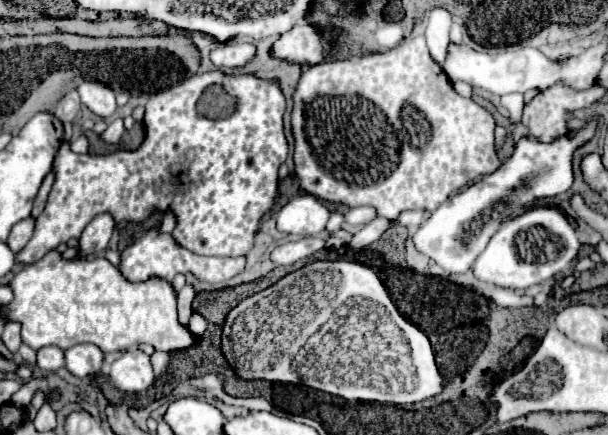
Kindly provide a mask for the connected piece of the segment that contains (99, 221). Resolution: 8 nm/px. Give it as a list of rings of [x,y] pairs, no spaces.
[[[110,214],[96,216],[82,232],[78,240],[78,258],[86,258],[90,254],[102,252],[108,246],[108,240],[114,232],[114,220]]]

